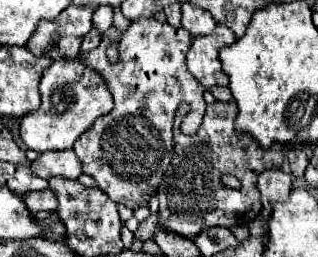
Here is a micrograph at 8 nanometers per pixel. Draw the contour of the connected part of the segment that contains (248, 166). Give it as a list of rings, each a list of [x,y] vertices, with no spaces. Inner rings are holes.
[[[216,102],[216,104],[208,106],[206,114],[204,114],[204,122],[194,136],[184,136],[180,132],[180,122],[186,116],[186,112],[188,112],[188,108],[186,108],[186,104],[182,104],[182,108],[178,108],[176,116],[174,116],[174,160],[170,162],[170,168],[166,172],[166,180],[162,180],[162,184],[156,192],[158,200],[160,200],[158,226],[168,232],[174,232],[182,238],[188,238],[188,240],[196,240],[196,236],[202,230],[214,228],[214,226],[222,226],[222,228],[232,228],[234,224],[248,226],[260,214],[260,208],[262,208],[256,180],[266,168],[282,166],[282,160],[284,160],[282,146],[272,144],[268,150],[264,150],[264,148],[258,148],[258,144],[254,144],[254,140],[250,136],[236,134],[234,122],[236,122],[238,108],[234,102],[230,102],[230,104]]]

